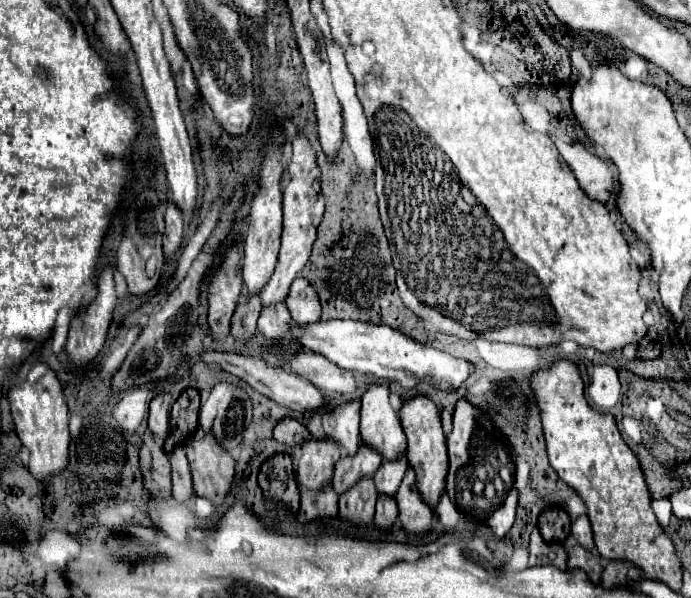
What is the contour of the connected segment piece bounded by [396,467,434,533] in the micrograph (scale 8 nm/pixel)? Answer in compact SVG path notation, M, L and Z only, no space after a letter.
M412 467L406 471L400 489L396 493L396 503L400 509L400 521L406 531L410 533L424 533L430 529L434 511L424 503L424 497L418 493L416 475Z

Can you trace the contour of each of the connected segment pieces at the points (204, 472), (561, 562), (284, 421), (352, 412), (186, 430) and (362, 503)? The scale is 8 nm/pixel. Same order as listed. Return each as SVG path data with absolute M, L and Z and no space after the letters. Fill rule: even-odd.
M198 429L186 441L184 449L190 463L196 495L218 503L226 495L234 477L232 455L220 447L212 433L204 433L202 429Z
M538 529L532 531L530 539L530 565L556 565L560 569L566 569L568 553L564 551L564 545L560 541L546 543Z
M282 417L274 425L274 439L286 443L288 447L296 447L296 445L304 443L308 437L310 437L308 429L302 423L298 423L296 419L292 419L292 417Z
M358 401L338 403L332 409L322 409L320 419L324 425L324 433L344 447L346 455L354 455L360 445L360 431L358 431Z
M186 389L172 405L170 411L170 431L164 441L166 453L172 451L174 445L184 445L186 435L198 429L198 407L200 407L200 393L196 389Z
M370 475L360 477L338 499L340 517L350 519L350 521L358 521L358 523L370 523L374 517L376 495L378 495L378 491L376 491L374 479Z

